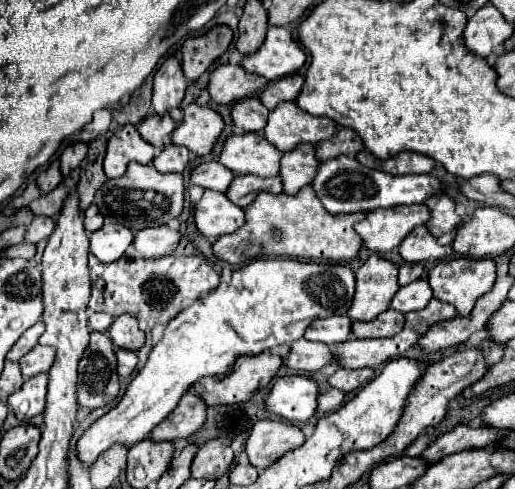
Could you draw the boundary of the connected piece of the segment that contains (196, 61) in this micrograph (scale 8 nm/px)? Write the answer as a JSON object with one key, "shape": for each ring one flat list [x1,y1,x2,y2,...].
{"shape":[[227,25,215,27,199,37,189,37,181,47,181,67,185,77,189,81,197,81,215,63,215,59,219,59,229,49,231,41,233,31]]}

